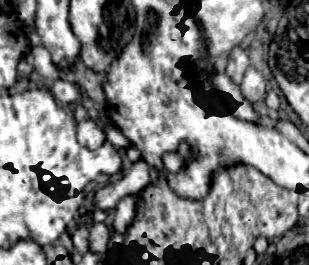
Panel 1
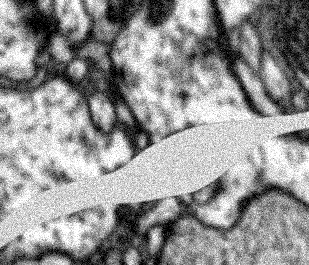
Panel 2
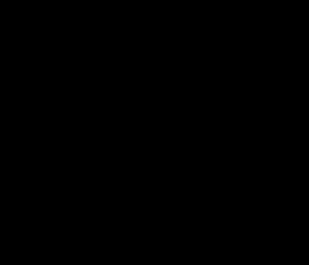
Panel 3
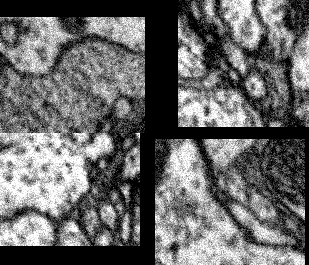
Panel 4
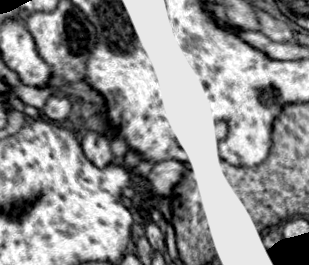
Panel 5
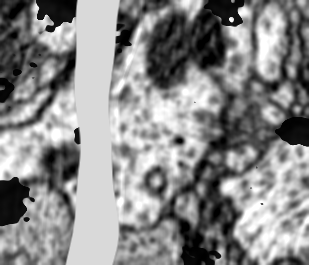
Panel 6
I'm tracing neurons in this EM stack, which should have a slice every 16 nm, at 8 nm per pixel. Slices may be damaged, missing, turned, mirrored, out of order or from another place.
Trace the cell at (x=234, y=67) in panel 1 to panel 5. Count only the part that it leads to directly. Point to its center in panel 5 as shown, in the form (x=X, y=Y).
(x=240, y=11)

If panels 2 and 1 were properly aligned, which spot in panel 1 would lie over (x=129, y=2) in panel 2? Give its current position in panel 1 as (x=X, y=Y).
(x=120, y=34)

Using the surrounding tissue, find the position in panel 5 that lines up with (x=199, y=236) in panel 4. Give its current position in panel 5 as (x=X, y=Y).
(x=220, y=67)

